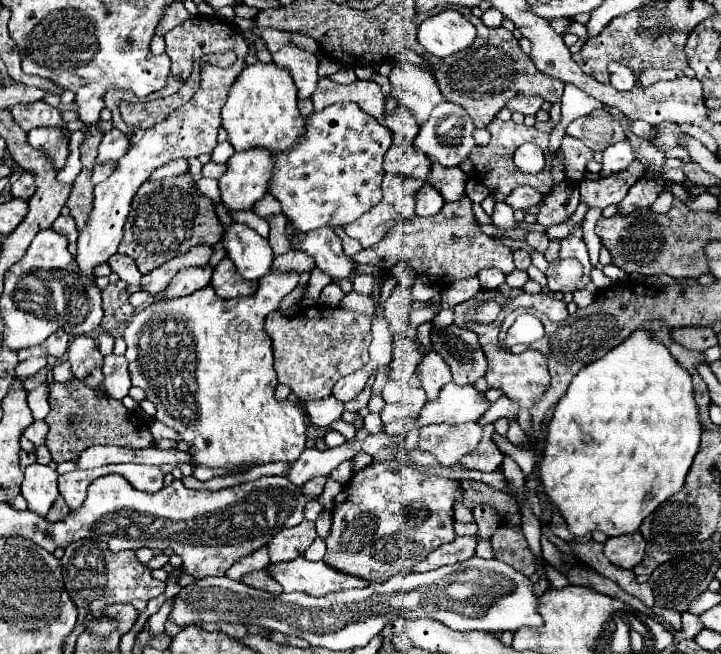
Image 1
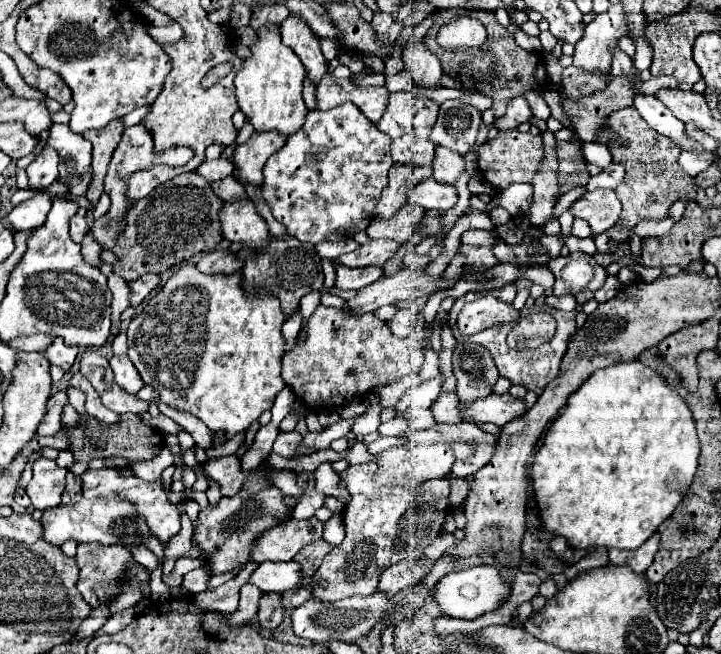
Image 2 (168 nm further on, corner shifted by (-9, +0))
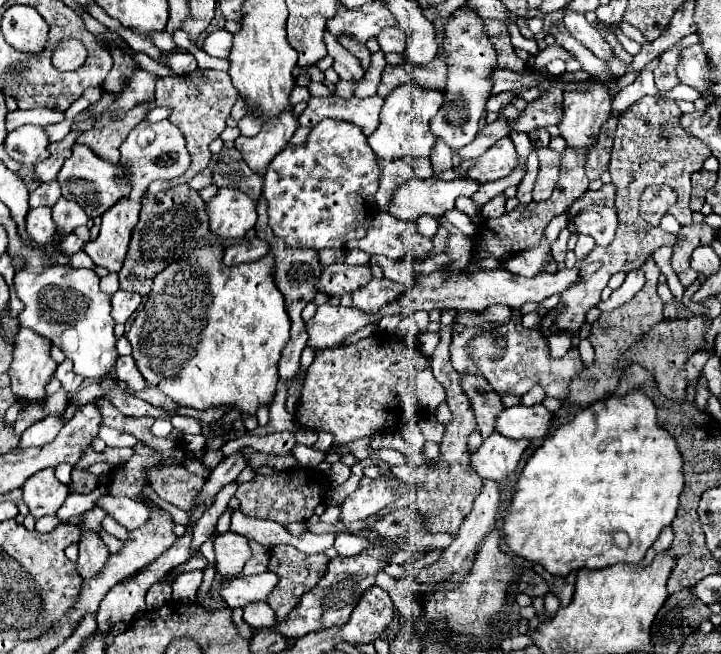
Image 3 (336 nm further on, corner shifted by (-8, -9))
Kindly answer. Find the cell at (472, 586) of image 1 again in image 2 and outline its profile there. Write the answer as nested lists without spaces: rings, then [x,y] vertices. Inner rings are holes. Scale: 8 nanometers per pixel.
[[[473,565],[469,569],[447,573],[445,577],[441,577],[435,583],[433,595],[429,595],[429,597],[435,599],[435,603],[439,605],[443,615],[453,617],[453,619],[473,621],[473,619],[481,617],[483,613],[501,609],[511,597],[511,587],[513,587],[513,581],[503,581],[501,571],[497,567],[493,567],[493,565]]]

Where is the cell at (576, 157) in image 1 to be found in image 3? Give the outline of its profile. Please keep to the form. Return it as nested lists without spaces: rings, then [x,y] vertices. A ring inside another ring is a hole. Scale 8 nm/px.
[[[536,148],[536,154],[540,160],[540,170],[538,170],[538,178],[534,184],[534,200],[544,202],[550,198],[550,194],[558,182],[560,154],[550,148]]]

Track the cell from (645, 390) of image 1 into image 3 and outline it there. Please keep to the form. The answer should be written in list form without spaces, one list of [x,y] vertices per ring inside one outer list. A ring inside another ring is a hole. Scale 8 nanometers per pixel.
[[[632,390],[630,394],[626,394],[624,398],[606,398],[606,400],[598,400],[594,404],[590,404],[588,408],[582,408],[576,412],[574,420],[560,426],[550,438],[546,438],[542,442],[542,446],[528,458],[516,486],[514,486],[514,494],[510,500],[510,506],[504,510],[502,514],[502,530],[504,530],[504,540],[510,546],[510,550],[534,564],[542,564],[550,574],[554,576],[568,576],[572,570],[580,570],[580,568],[604,568],[608,564],[636,564],[642,562],[646,550],[654,544],[654,540],[658,538],[660,530],[664,526],[670,526],[676,510],[678,510],[678,498],[680,492],[684,488],[684,474],[682,474],[682,456],[676,450],[676,440],[658,426],[656,422],[656,408],[654,404],[640,392],[640,390]]]

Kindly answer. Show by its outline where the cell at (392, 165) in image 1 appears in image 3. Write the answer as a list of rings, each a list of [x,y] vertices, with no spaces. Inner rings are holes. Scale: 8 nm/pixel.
[[[406,82],[396,86],[388,96],[380,112],[380,126],[368,138],[370,148],[386,160],[402,156],[428,156],[436,136],[430,132],[430,120],[436,116],[442,104],[442,92],[436,88],[422,88],[416,82]]]

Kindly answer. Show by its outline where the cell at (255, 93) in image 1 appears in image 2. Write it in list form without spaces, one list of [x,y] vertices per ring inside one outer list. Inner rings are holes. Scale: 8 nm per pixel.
[[[273,25],[259,31],[259,43],[251,47],[251,53],[253,55],[245,61],[243,69],[235,77],[239,109],[245,113],[257,133],[279,131],[283,137],[297,133],[309,111],[301,99],[301,89],[307,75],[301,59],[281,43],[279,29]]]

